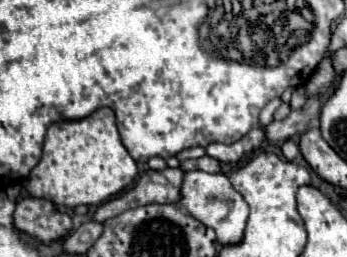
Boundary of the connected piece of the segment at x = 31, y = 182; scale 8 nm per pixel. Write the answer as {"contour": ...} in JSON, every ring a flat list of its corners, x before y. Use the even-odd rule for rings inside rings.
{"contour":[[99,108,83,120,67,120,51,124,43,144,39,164,25,178,25,190,33,198,43,198,59,208,75,208,79,204,99,206,111,196,133,186,137,164,123,146,115,114,111,108]]}

